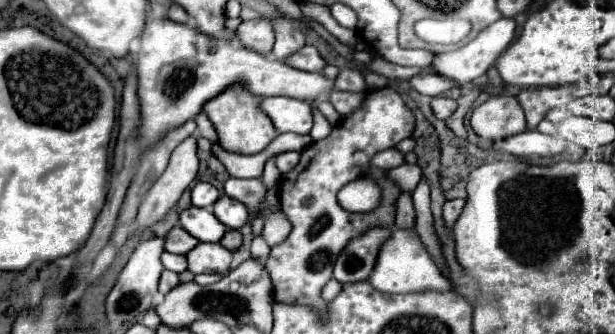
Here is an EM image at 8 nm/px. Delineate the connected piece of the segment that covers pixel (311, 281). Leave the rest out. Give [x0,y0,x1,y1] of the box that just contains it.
[265,87,415,309]

